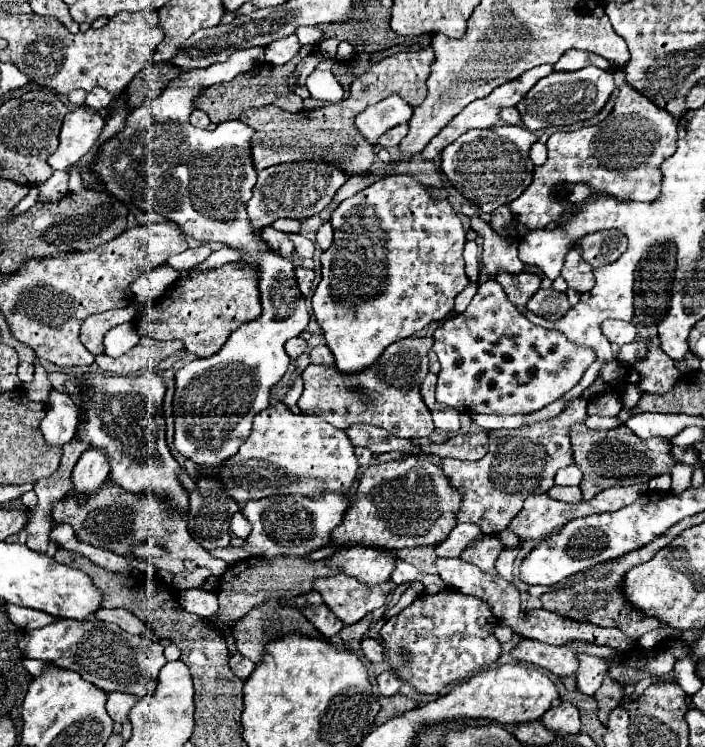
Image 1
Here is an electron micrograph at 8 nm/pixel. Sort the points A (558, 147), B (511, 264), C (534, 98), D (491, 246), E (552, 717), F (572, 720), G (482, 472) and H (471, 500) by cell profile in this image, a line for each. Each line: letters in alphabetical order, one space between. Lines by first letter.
A
B D
C
E F
G H

